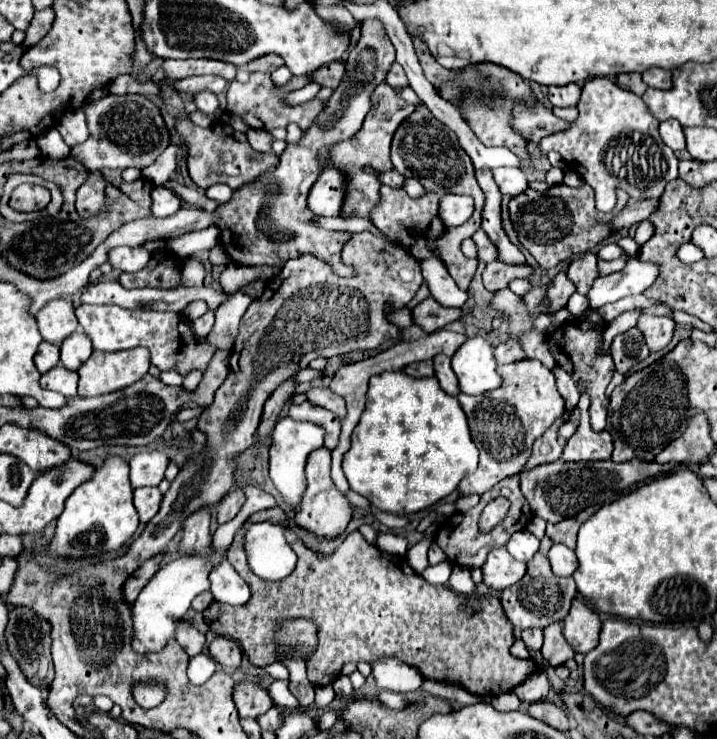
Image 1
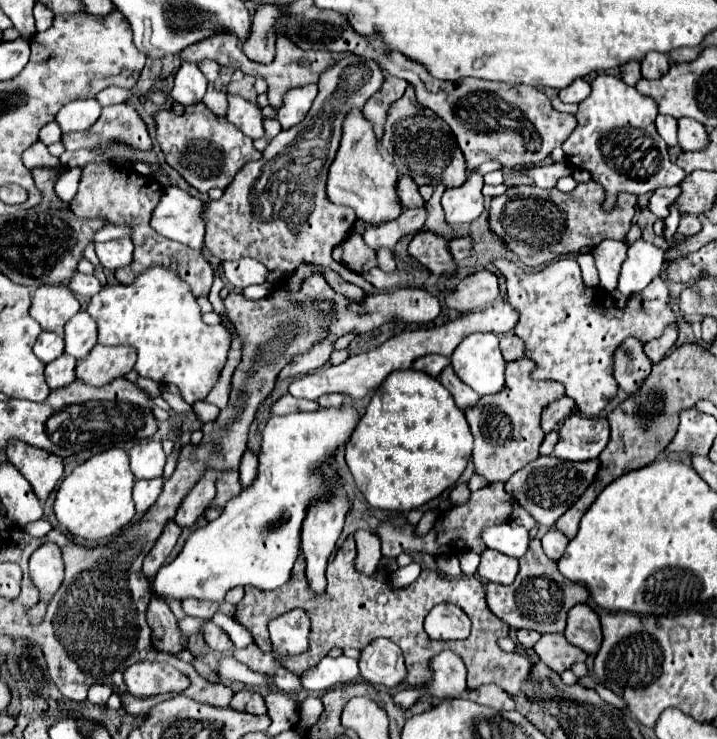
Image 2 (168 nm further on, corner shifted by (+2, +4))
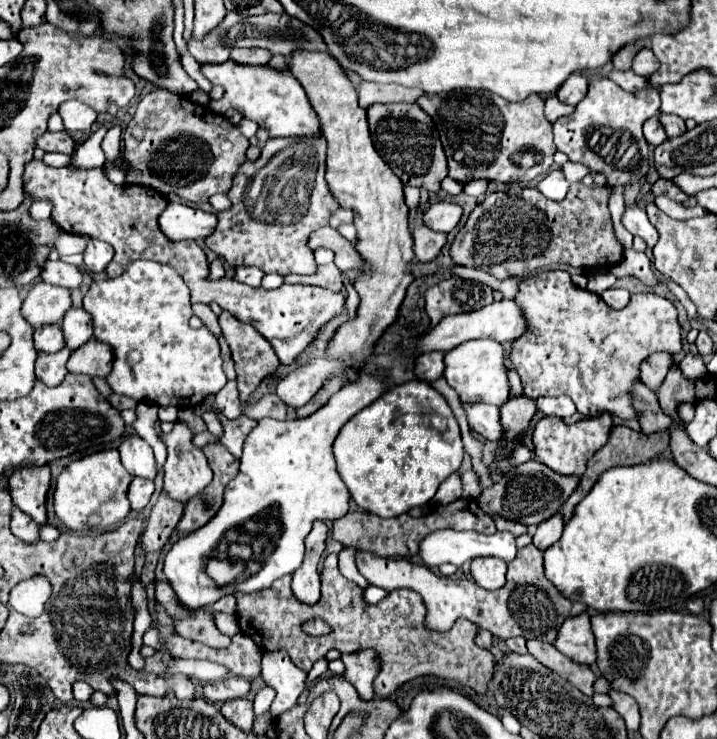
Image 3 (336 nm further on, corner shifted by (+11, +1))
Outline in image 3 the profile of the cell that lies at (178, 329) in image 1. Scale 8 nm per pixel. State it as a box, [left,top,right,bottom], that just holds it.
[84,259,226,409]

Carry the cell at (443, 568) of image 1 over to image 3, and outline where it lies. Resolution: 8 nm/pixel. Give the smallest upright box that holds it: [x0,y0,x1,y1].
[364,585,388,605]

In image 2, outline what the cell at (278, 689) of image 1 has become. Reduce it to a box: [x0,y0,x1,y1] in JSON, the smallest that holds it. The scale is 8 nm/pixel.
[217,656,273,688]

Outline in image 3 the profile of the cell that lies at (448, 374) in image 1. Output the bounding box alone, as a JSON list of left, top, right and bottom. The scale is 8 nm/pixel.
[464,405,502,441]

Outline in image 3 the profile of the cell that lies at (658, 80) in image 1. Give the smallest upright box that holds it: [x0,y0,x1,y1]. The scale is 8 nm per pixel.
[632,47,658,77]

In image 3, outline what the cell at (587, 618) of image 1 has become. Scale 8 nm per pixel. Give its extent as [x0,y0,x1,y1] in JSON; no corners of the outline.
[554,613,596,665]

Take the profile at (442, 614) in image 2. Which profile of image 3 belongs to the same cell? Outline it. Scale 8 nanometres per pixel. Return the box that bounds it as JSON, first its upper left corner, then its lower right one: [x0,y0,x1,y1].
[356,545,586,643]

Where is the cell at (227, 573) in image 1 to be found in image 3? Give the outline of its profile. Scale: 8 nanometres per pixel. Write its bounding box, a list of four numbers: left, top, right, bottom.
[212,595,236,615]

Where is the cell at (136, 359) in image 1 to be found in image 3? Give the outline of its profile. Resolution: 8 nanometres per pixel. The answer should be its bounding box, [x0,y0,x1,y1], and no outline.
[68,339,112,377]

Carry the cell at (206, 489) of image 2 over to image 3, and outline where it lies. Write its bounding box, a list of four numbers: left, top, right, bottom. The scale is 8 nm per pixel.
[155,419,212,505]

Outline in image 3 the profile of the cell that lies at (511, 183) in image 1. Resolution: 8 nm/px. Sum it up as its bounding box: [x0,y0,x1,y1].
[464,179,488,197]

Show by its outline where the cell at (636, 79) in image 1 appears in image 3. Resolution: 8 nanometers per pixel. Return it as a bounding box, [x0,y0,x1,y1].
[612,43,642,71]

